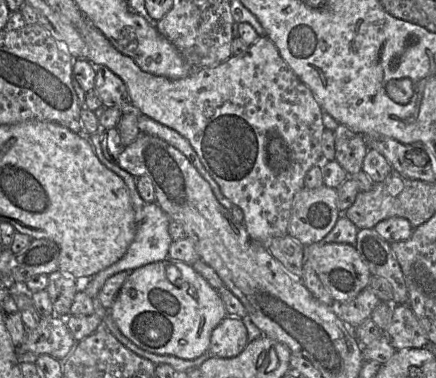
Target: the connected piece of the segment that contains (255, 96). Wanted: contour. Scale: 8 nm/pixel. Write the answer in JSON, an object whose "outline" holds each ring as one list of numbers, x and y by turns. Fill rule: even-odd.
{"outline":[[84,19,84,24,81,25,79,32,86,44,86,59,96,67,107,67,124,82,130,96,130,104,132,104,133,108,135,108,139,114,146,115,149,118,176,130,189,141,204,168,218,184,221,193,242,210,244,215,243,224,251,238,264,243,273,237,288,235,287,228,293,198,295,194,304,187,304,177,308,170,316,164,321,164,323,161,321,139,325,126,322,121,323,109,318,104,309,88,307,88,290,70,271,40,266,36,259,37,249,46,247,53,242,56,232,55,226,61,215,67,192,70,186,77,170,79,141,70,129,56,119,52,102,32,87,19]]}

